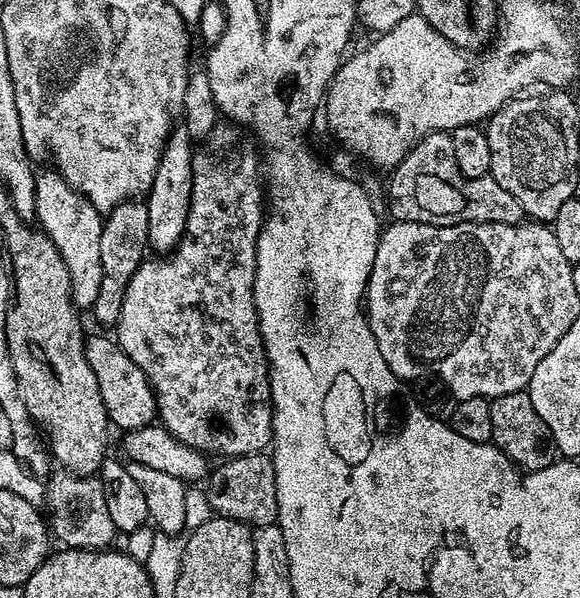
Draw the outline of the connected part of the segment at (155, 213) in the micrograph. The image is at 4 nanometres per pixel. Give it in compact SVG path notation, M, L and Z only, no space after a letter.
M178 126L171 131L164 141L162 157L156 170L156 178L152 182L144 203L148 210L148 238L149 247L154 248L155 253L169 254L177 248L182 241L182 235L186 229L188 216L190 214L190 199L192 198L192 158L196 151L190 135L186 133L185 127Z

